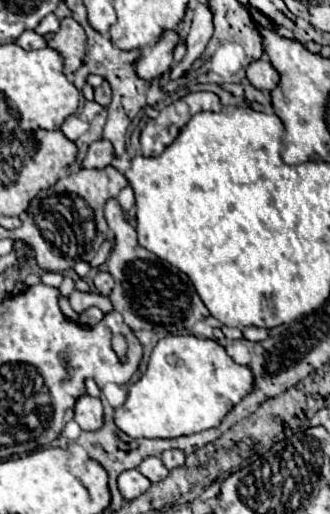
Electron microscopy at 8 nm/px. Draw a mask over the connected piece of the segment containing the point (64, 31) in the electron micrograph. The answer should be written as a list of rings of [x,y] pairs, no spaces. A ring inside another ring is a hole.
[[[63,18],[59,32],[47,44],[63,56],[65,74],[73,74],[83,64],[83,56],[87,52],[87,36],[73,18]]]

